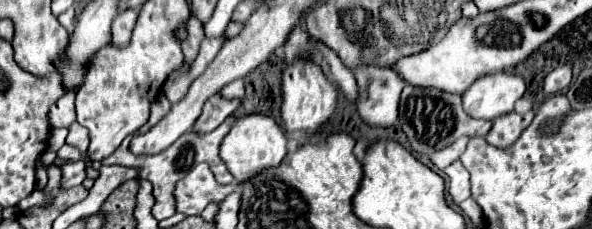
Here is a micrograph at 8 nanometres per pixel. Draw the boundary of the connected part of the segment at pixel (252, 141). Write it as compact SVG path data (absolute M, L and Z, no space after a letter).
M246 114L238 118L220 146L220 158L226 162L228 170L238 182L242 182L242 178L252 178L254 174L258 174L258 170L264 170L266 166L276 166L278 162L282 162L286 152L288 150L284 130L270 116L264 114Z

